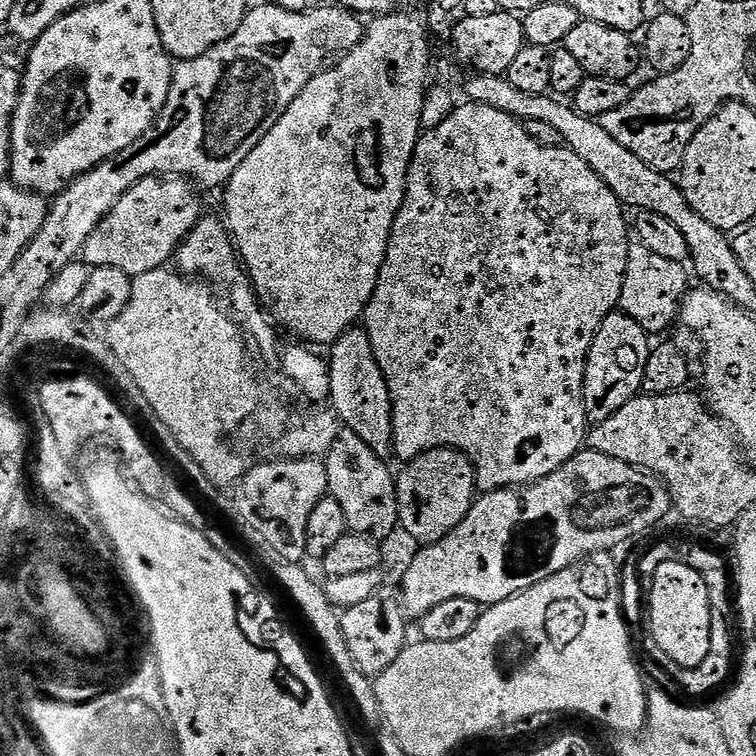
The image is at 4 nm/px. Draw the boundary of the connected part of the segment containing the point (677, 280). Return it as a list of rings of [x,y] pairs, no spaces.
[[[629,243],[626,278],[622,282],[619,311],[634,318],[634,322],[638,322],[644,332],[655,334],[666,331],[672,323],[677,323],[680,305],[690,291],[688,276],[690,277],[690,272],[684,264],[674,262],[670,258],[662,258],[662,254],[646,250],[642,243]]]

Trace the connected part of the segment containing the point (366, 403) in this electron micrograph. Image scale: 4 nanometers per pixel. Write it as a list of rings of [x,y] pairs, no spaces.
[[[353,326],[330,345],[327,353],[330,370],[331,411],[347,431],[358,434],[374,454],[385,458],[393,455],[392,435],[392,399],[386,386],[386,378],[382,374],[382,366],[378,366],[378,358],[374,358],[374,346],[370,346],[370,338],[363,327]]]

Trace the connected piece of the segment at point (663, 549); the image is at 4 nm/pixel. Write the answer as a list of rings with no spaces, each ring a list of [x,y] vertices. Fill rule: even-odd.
[[[664,542],[656,545],[652,550],[648,551],[640,562],[638,572],[643,582],[643,587],[651,587],[653,576],[662,562],[670,562],[681,560],[684,565],[690,566],[701,574],[703,581],[707,586],[707,597],[710,598],[711,608],[711,630],[710,630],[710,652],[706,654],[706,659],[696,668],[680,668],[668,654],[663,653],[662,649],[653,647],[651,649],[657,664],[670,675],[674,676],[680,685],[686,686],[688,693],[694,696],[702,696],[714,691],[720,687],[728,678],[731,670],[733,673],[734,663],[734,642],[732,640],[732,628],[730,626],[730,616],[734,614],[734,596],[730,594],[730,586],[732,587],[732,576],[730,566],[716,552],[704,548],[702,546],[690,546],[681,553],[670,542]]]

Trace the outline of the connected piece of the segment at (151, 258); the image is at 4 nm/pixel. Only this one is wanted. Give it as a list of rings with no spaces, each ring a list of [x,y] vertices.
[[[171,174],[148,176],[138,182],[118,198],[94,234],[86,238],[83,263],[89,269],[114,266],[114,270],[122,270],[133,278],[165,267],[182,241],[192,233],[196,221],[201,219],[200,200],[195,190],[187,179]]]

